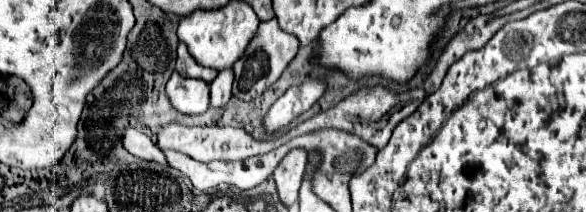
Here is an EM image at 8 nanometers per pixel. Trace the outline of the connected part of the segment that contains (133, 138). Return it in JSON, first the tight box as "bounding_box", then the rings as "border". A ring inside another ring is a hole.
{"bounding_box":[124,129,168,165],"border":[[[126,129],[126,133],[124,133],[124,147],[126,147],[132,155],[136,155],[136,157],[140,157],[140,159],[168,165],[166,155],[162,153],[162,149],[160,149],[156,143],[152,143],[152,139],[150,139],[148,135],[144,135],[144,133],[136,131],[136,129]]]}

